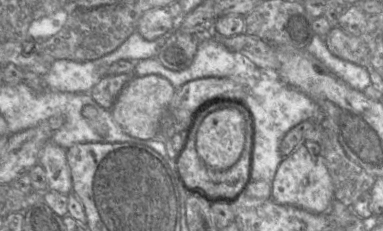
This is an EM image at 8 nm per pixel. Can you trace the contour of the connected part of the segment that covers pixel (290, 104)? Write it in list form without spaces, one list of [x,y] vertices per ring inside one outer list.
[[[212,35],[201,37],[192,64],[185,70],[173,71],[165,68],[157,58],[149,58],[135,63],[134,76],[159,75],[167,79],[175,89],[189,81],[204,77],[228,78],[245,87],[245,98],[238,97],[250,108],[254,119],[254,150],[252,154],[251,181],[273,182],[283,157],[280,144],[285,134],[299,123],[318,117],[320,108],[308,95],[285,84],[277,73],[269,73],[255,66],[238,52],[224,46]]]

